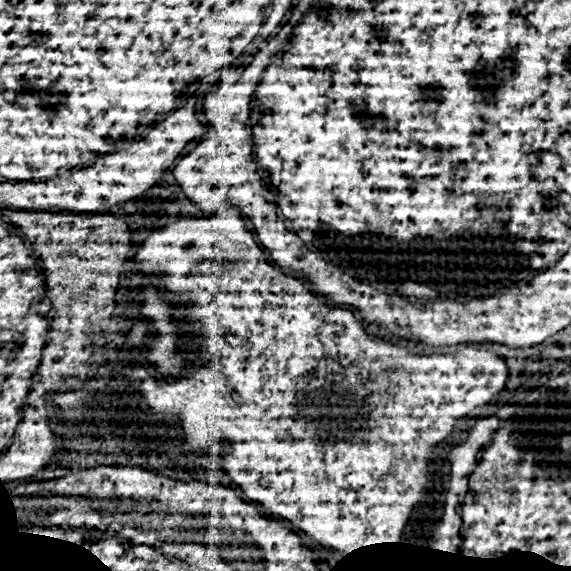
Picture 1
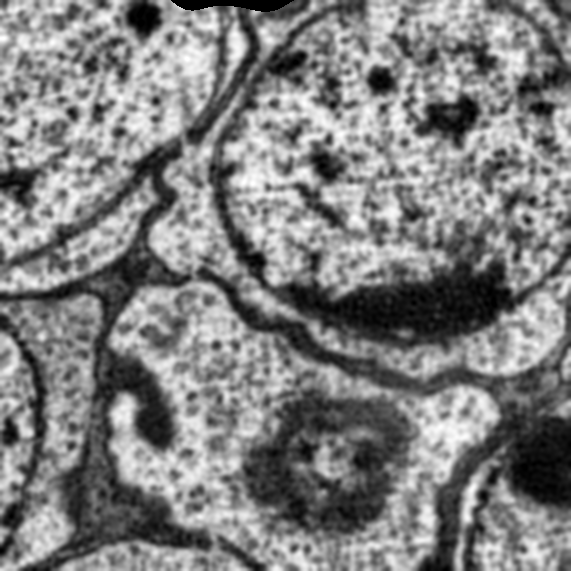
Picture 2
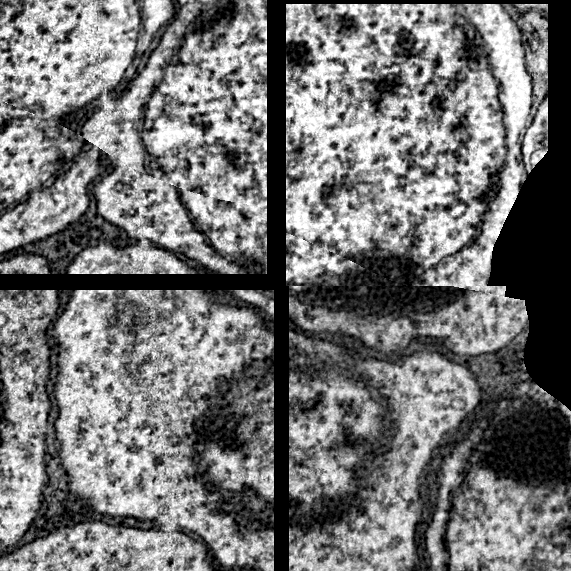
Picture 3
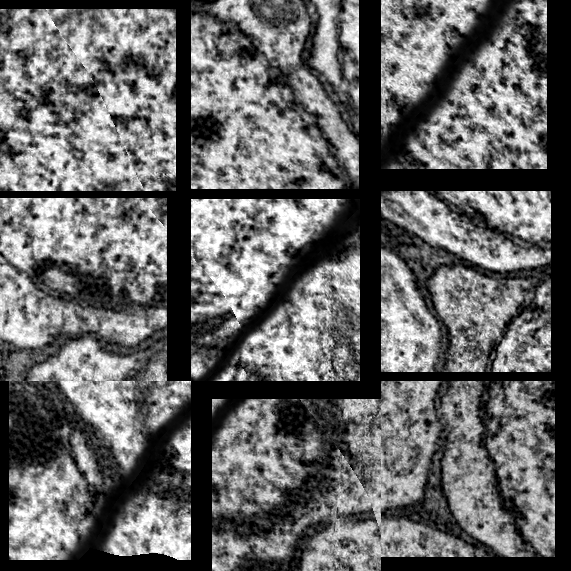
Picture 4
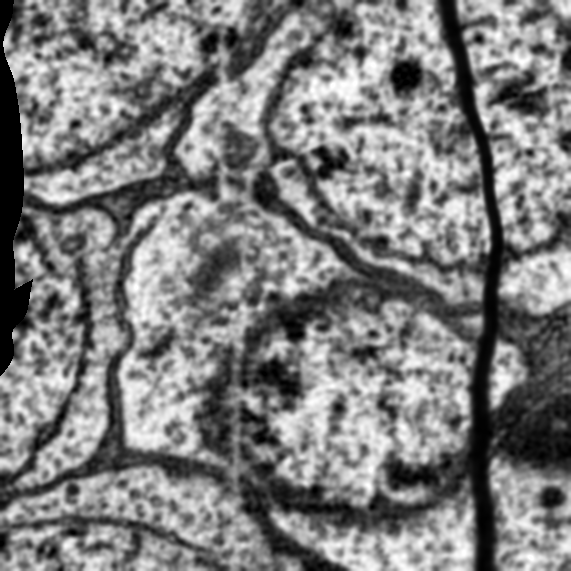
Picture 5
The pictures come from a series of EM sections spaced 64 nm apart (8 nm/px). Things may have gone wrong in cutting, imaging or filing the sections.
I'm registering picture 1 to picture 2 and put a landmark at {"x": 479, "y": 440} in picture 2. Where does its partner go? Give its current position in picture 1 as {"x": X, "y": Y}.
{"x": 486, "y": 402}

